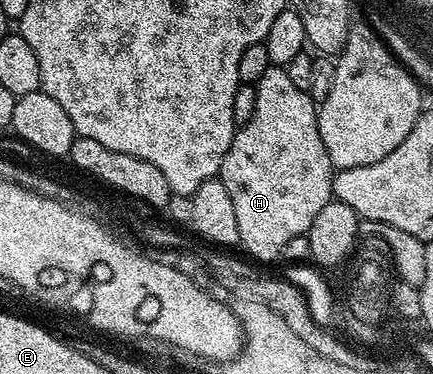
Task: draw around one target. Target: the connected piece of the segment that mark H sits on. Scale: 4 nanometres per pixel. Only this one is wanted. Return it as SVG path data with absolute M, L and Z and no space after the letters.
M271 66L265 71L263 78L259 78L259 82L255 87L257 89L255 94L255 114L251 114L251 122L240 125L234 131L231 146L221 163L219 179L223 182L223 186L227 186L227 194L231 194L231 203L235 205L235 218L239 222L240 247L245 247L257 260L273 260L281 256L283 246L287 246L287 242L291 242L291 238L306 235L311 222L315 222L315 218L319 215L319 210L323 210L323 206L327 206L329 201L334 199L333 178L335 169L331 158L327 154L327 146L323 146L323 138L319 138L319 126L317 125L318 105L309 97L308 92L299 90L299 86L295 86L295 82L291 82L288 67Z

